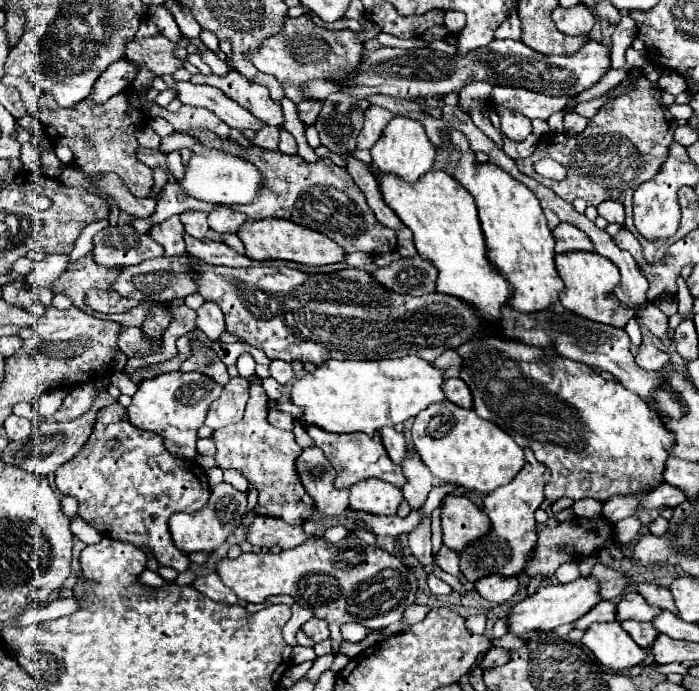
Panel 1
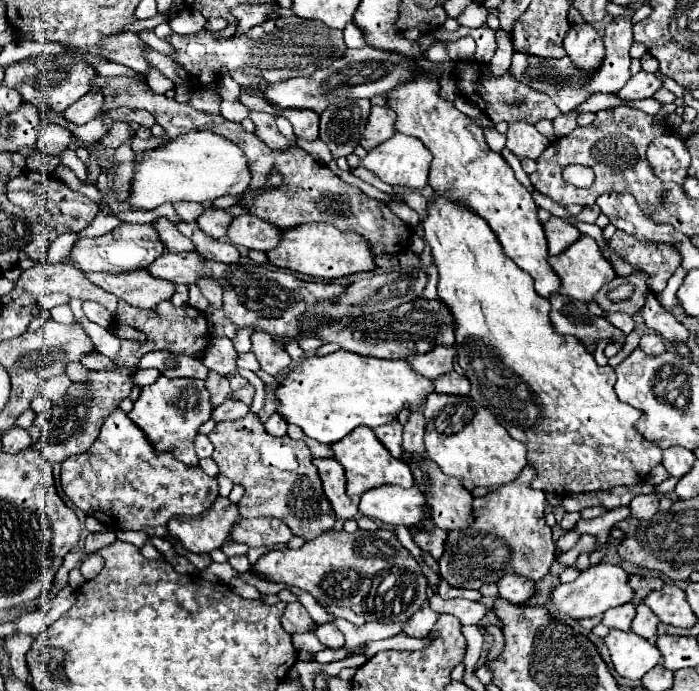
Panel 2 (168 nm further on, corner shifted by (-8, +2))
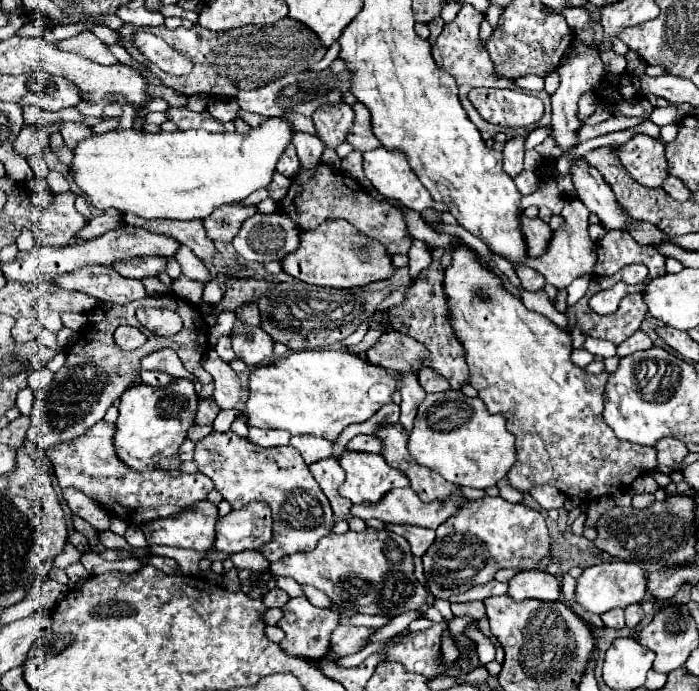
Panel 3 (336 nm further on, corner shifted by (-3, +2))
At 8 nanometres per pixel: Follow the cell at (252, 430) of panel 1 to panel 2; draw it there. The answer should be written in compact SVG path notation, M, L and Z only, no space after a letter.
M248 412L240 422L216 424L208 438L214 444L212 460L218 464L220 474L246 488L238 502L242 518L278 518L296 536L304 536L306 540L312 540L334 526L336 514L322 492L318 470L312 464L312 454L304 442L292 440L290 436L270 436L254 412Z

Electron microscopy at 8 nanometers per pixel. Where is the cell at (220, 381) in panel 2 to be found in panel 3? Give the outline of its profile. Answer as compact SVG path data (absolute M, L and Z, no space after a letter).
M213 398L201 400L201 402L199 402L197 416L195 416L195 424L199 424L199 426L205 426L205 424L207 424L207 426L211 426L219 412L221 412L221 408L215 404L215 400L213 400Z

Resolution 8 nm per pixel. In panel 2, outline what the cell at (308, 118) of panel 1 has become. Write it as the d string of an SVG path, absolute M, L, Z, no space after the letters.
M270 104L278 116L286 118L294 130L298 138L306 138L306 140L314 140L318 138L318 126L320 126L320 116L312 110L300 110L300 108L280 108L276 104Z

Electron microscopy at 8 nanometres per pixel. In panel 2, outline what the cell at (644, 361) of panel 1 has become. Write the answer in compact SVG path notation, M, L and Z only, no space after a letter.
M656 334L642 336L642 338L640 338L640 348L642 348L642 352L648 354L648 356L660 356L660 354L666 352L662 338L656 336Z

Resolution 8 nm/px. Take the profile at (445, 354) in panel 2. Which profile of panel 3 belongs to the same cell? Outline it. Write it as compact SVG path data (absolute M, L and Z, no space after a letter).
M395 330L385 332L377 344L367 350L367 360L371 364L399 374L419 372L423 358L427 358L427 348L415 338Z

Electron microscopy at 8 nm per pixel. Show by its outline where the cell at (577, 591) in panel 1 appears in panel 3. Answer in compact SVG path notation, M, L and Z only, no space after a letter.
M599 562L587 570L577 580L577 602L595 614L605 614L611 608L627 608L629 604L641 602L647 594L647 570L639 562Z

